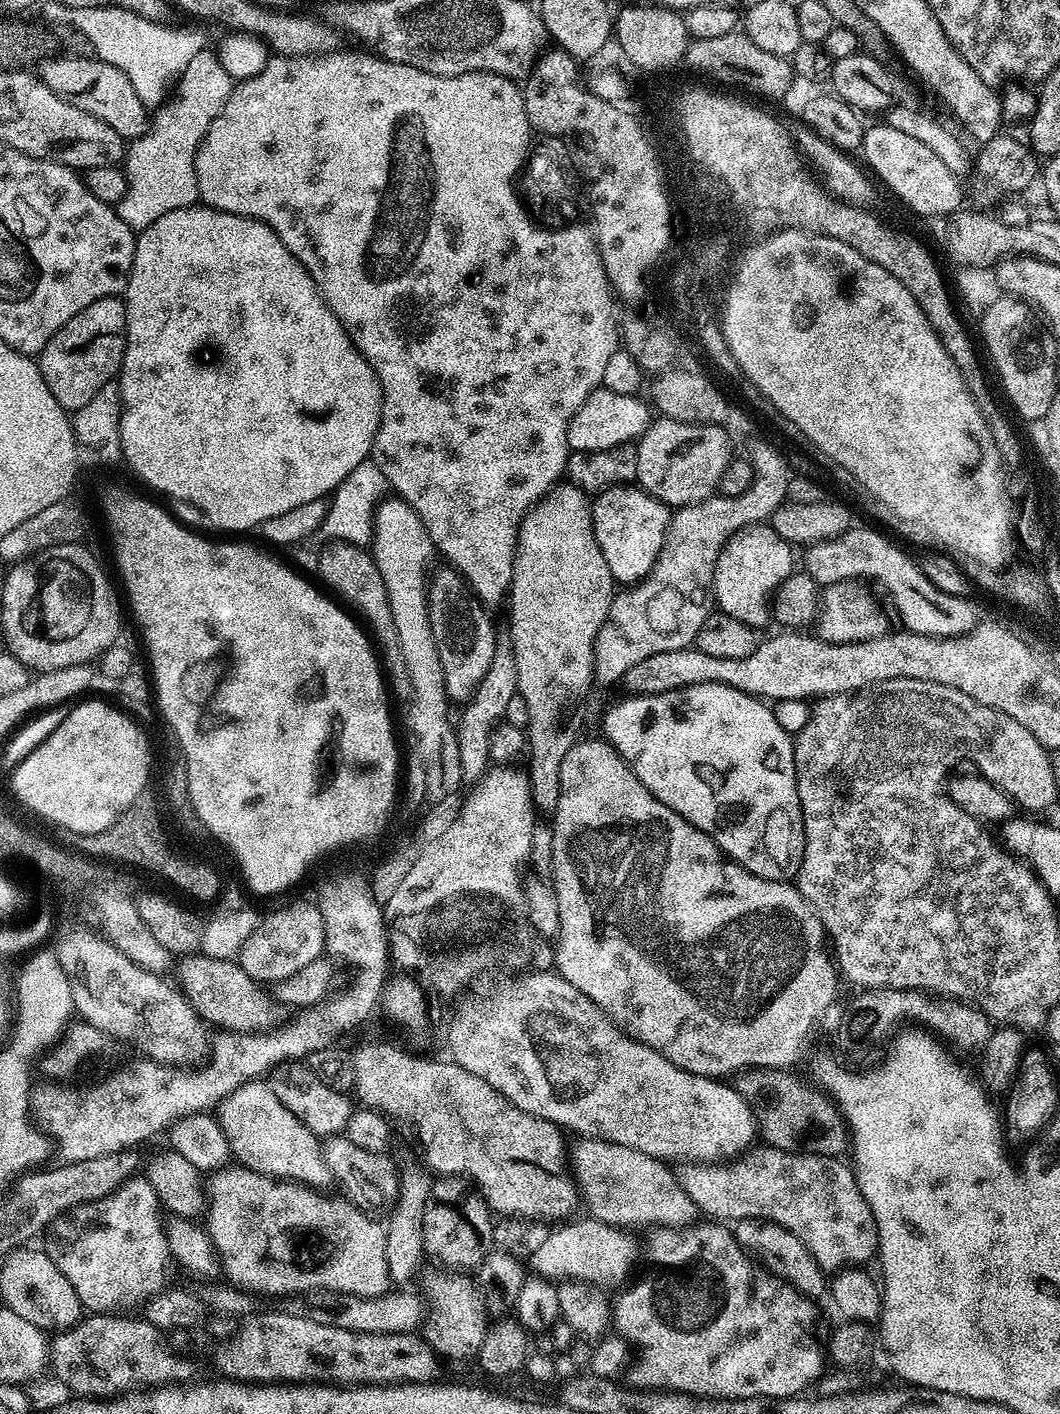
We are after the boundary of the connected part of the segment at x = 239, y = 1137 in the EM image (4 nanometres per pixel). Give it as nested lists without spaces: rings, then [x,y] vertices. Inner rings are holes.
[[[253,1078],[238,1086],[218,1105],[218,1119],[237,1165],[263,1176],[275,1176],[313,1190],[324,1190],[333,1183],[332,1171],[326,1164],[321,1141],[282,1106],[275,1087]]]

